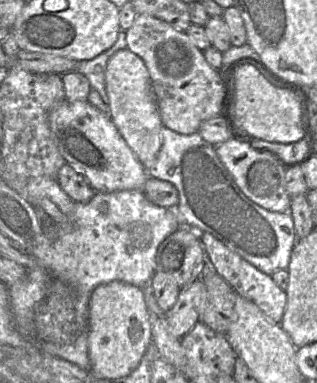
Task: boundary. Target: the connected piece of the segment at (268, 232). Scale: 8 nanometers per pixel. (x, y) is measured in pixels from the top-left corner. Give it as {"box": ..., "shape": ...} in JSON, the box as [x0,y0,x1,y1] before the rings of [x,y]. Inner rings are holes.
{"box":[147,125,297,275],"shape":[[[163,125],[161,137],[161,149],[147,172],[149,177],[175,186],[179,195],[176,209],[182,220],[198,232],[212,234],[231,251],[267,275],[288,269],[297,241],[290,213],[269,211],[250,200],[219,159],[216,147],[199,132],[184,135]]]}

